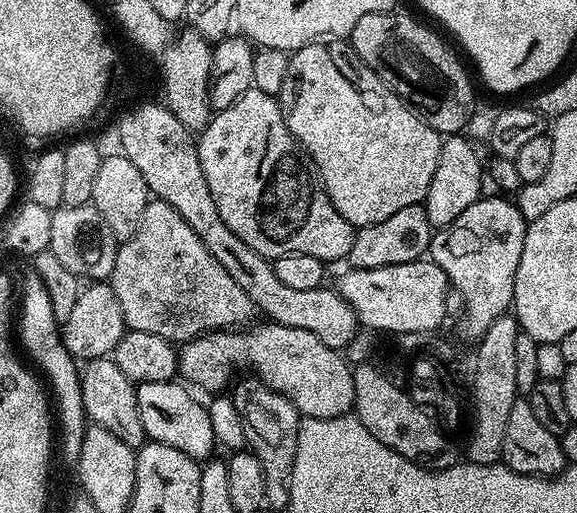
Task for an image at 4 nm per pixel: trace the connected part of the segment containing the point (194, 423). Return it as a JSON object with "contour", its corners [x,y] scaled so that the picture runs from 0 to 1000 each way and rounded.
{"contour":[[[314,743],[236,749],[241,813],[248,819],[253,850],[263,862],[296,867],[314,883],[324,883],[324,891],[355,899],[371,885],[369,871],[373,873],[376,864],[373,836],[366,836],[360,791],[354,784],[347,786],[345,780],[334,778],[333,766],[319,750],[322,752]]]}

